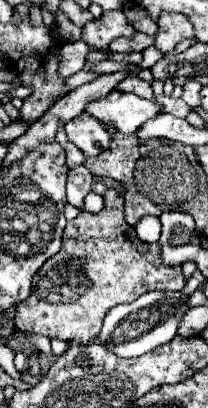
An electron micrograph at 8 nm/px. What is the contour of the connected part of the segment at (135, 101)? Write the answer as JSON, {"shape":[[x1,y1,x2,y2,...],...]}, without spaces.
{"shape":[[111,91,107,97,89,103,85,111,105,125,113,123,121,133,137,133,145,121,161,113,161,105,135,93]]}

